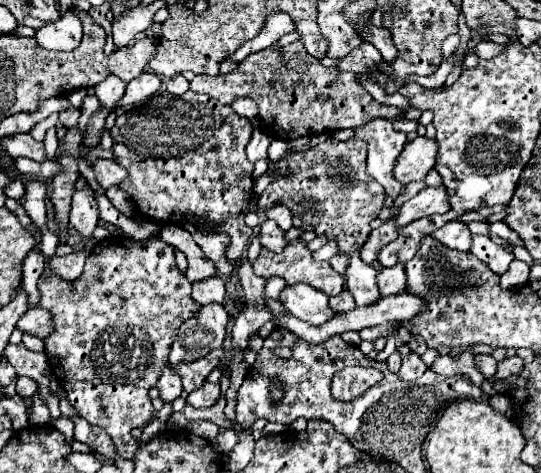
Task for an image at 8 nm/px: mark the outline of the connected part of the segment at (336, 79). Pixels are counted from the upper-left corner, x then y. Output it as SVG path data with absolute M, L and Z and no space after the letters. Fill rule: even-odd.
M293 42L281 50L265 48L257 54L251 54L233 72L229 72L225 76L215 76L215 78L213 76L195 76L191 80L191 90L203 92L221 104L231 104L239 96L253 98L259 106L261 128L265 132L271 132L271 136L285 138L285 140L293 140L293 138L305 136L305 134L321 134L327 130L335 132L341 128L355 128L355 126L369 122L371 118L395 120L399 116L399 108L375 102L373 96L357 82L357 74L341 72L339 68L325 68L317 58L313 58L305 52L301 42Z

